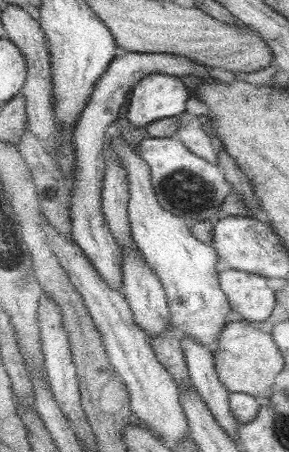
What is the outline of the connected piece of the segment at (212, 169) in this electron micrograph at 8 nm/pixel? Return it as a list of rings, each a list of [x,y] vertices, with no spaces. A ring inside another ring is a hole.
[[[178,116],[166,117],[148,123],[144,127],[144,131],[149,134],[150,138],[142,139],[139,142],[136,147],[139,153],[138,156],[148,165],[153,191],[157,195],[159,205],[165,211],[179,217],[188,227],[197,221],[209,220],[214,222],[218,217],[221,217],[219,205],[221,205],[221,201],[224,201],[224,197],[232,191],[232,187],[215,165],[211,165],[208,161],[193,155],[178,139],[173,137],[177,124]]]

